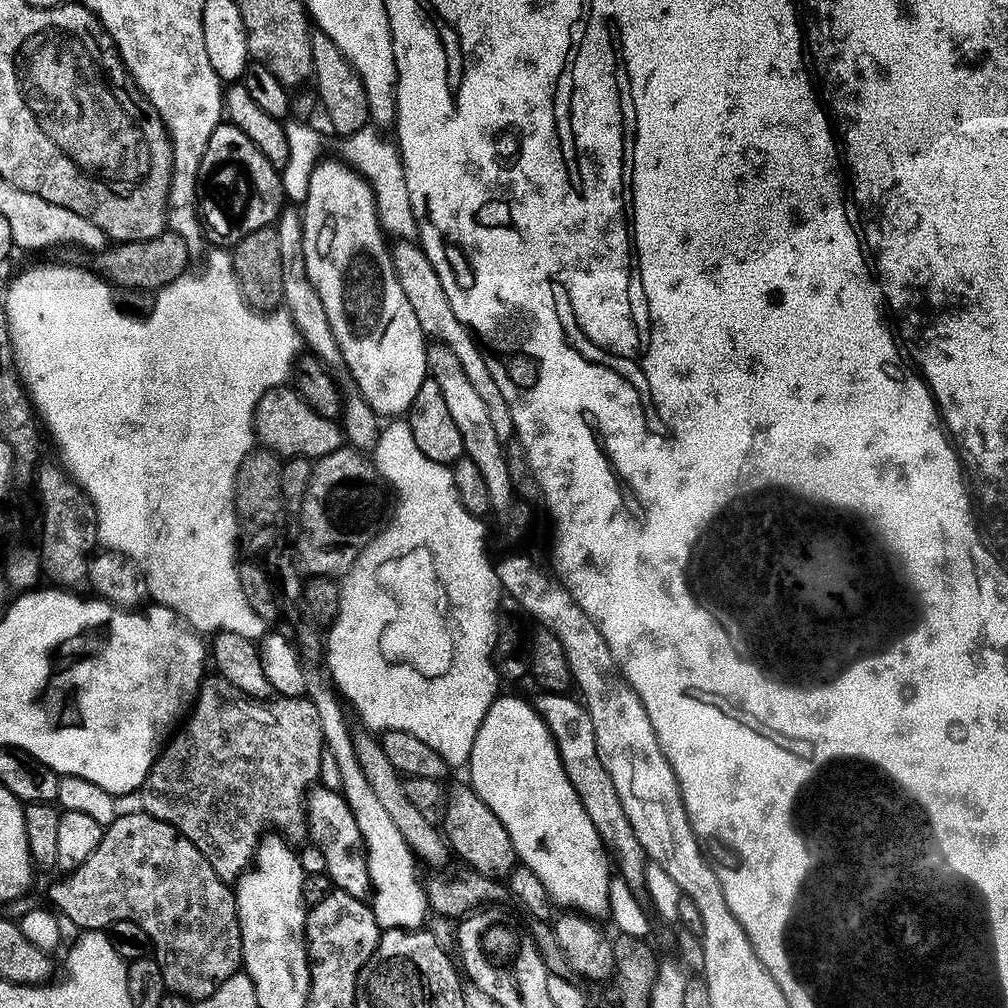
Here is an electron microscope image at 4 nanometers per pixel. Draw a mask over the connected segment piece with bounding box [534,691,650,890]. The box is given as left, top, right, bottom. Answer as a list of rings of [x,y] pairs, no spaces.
[[[541,691],[539,695],[534,700],[535,710],[556,739],[556,749],[560,752],[566,778],[570,778],[570,786],[574,786],[582,802],[582,810],[586,810],[590,822],[594,822],[594,830],[598,830],[600,841],[610,853],[618,876],[625,880],[629,888],[643,889],[650,861],[644,854],[644,844],[638,842],[638,834],[634,834],[634,826],[630,826],[630,818],[626,818],[626,810],[622,810],[618,790],[614,790],[614,782],[610,782],[610,774],[606,774],[602,758],[598,758],[600,744],[594,734],[594,722],[587,708],[572,694]]]

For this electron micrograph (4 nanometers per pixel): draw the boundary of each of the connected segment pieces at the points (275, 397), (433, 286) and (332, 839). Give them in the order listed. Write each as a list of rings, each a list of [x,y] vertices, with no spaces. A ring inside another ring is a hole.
[[[288,386],[269,388],[260,396],[252,415],[255,443],[280,458],[304,457],[311,462],[342,447],[346,439],[341,425],[316,413],[299,391],[290,389]]]
[[[400,242],[391,249],[392,266],[396,271],[398,282],[402,286],[402,294],[406,294],[406,302],[414,306],[414,314],[418,314],[418,322],[422,326],[425,337],[434,339],[443,347],[452,351],[452,356],[457,360],[458,366],[470,378],[470,386],[474,386],[474,391],[482,402],[486,402],[491,412],[490,422],[494,425],[494,430],[498,433],[501,443],[509,443],[515,435],[513,419],[510,418],[510,410],[502,398],[502,390],[494,382],[494,378],[488,372],[488,360],[482,351],[481,345],[474,339],[473,333],[465,328],[462,322],[456,320],[454,310],[450,310],[450,302],[442,290],[442,282],[434,270],[434,266],[426,258],[423,248],[415,246],[410,242]]]
[[[321,784],[317,785],[306,797],[305,811],[309,841],[312,840],[320,852],[326,864],[324,872],[331,885],[339,891],[365,899],[371,893],[371,884],[368,859],[364,854],[364,839],[343,793]]]

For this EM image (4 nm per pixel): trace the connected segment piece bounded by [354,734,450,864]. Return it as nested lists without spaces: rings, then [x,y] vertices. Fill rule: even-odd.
[[[357,735],[354,740],[356,757],[362,766],[362,774],[366,774],[366,782],[370,782],[370,790],[374,790],[374,795],[378,798],[378,803],[385,808],[386,814],[390,814],[394,826],[398,826],[402,838],[406,838],[406,842],[412,847],[413,853],[421,861],[426,860],[430,864],[446,863],[448,856],[450,857],[450,849],[441,829],[433,821],[427,820],[414,807],[414,802],[410,802],[410,798],[406,798],[404,780],[400,773],[394,770],[394,766],[390,766],[390,758],[386,758],[383,743],[371,735],[363,735]]]

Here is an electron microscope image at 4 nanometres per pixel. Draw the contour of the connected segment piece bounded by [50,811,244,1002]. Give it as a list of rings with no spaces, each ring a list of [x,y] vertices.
[[[149,812],[116,816],[105,827],[102,842],[82,862],[52,888],[51,907],[76,930],[108,930],[115,920],[138,922],[146,930],[154,958],[160,963],[165,989],[189,1002],[210,998],[226,978],[241,971],[244,951],[240,919],[233,889],[214,874],[214,866],[174,826],[154,818]]]

